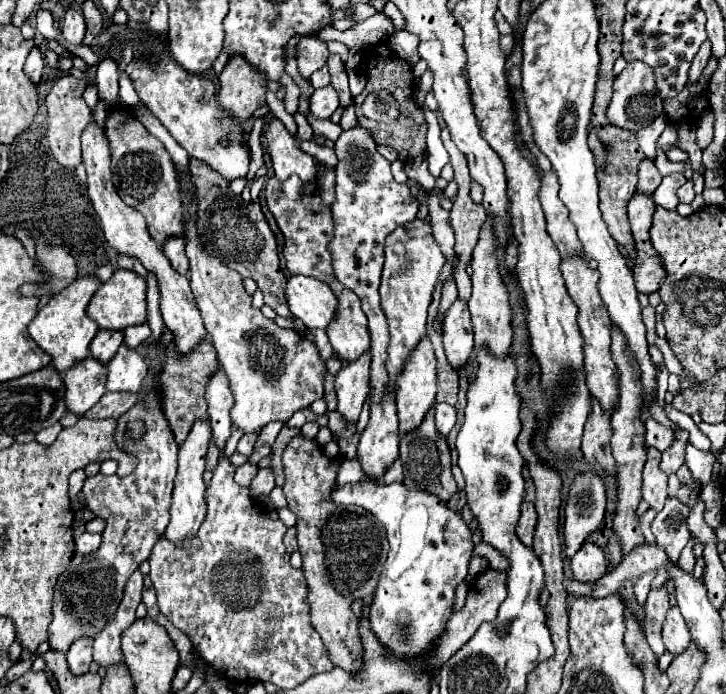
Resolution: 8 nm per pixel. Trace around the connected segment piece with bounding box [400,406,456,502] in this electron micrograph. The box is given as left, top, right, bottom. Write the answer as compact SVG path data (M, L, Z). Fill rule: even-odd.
M434 406L428 410L424 422L416 430L402 434L400 460L404 464L404 484L408 488L436 492L436 496L442 496L444 502L448 502L452 498L452 494L456 492L456 480L452 476L452 464L450 464L450 448L446 444L446 438L436 432Z

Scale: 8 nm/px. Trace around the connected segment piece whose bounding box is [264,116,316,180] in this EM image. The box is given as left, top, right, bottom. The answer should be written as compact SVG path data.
M272 116L266 120L264 138L278 180L286 180L290 178L290 174L298 174L302 180L314 180L316 176L314 158L300 150L296 138L286 130L286 126L278 118Z

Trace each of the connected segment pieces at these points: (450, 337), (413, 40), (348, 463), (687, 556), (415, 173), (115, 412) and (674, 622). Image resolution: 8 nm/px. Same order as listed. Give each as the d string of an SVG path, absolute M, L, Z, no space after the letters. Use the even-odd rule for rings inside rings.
M456 298L456 302L448 308L444 318L444 350L446 350L448 362L456 370L470 358L474 350L470 310L468 310L468 304L460 298Z
M400 30L400 32L394 32L394 34L388 38L388 44L390 44L390 48L392 48L402 60L406 60L410 66L414 66L414 64L420 60L420 56L418 56L418 36Z
M344 460L338 472L338 484L346 486L346 484L358 484L358 482L366 482L370 480L366 472L362 472L362 466L358 464L358 460Z
M691 537L686 547L682 550L678 560L678 565L688 568L688 572L691 574L693 574L696 564L696 557L693 553L693 547L696 543L698 543L698 541L694 537Z
M426 160L422 164L406 164L406 174L410 180L416 180L424 190L436 188L436 178L428 172Z
M106 392L88 412L84 412L84 418L118 418L120 414L130 410L136 404L136 400L138 396L128 396L128 392Z
M672 606L666 614L666 620L662 624L662 640L666 650L672 656L680 656L688 644L690 644L690 636L688 636L688 626L684 624L684 618L680 616L680 608Z

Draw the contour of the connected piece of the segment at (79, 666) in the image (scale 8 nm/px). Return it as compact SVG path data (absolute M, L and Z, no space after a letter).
M78 638L68 650L68 666L74 674L86 674L92 664L92 638Z

